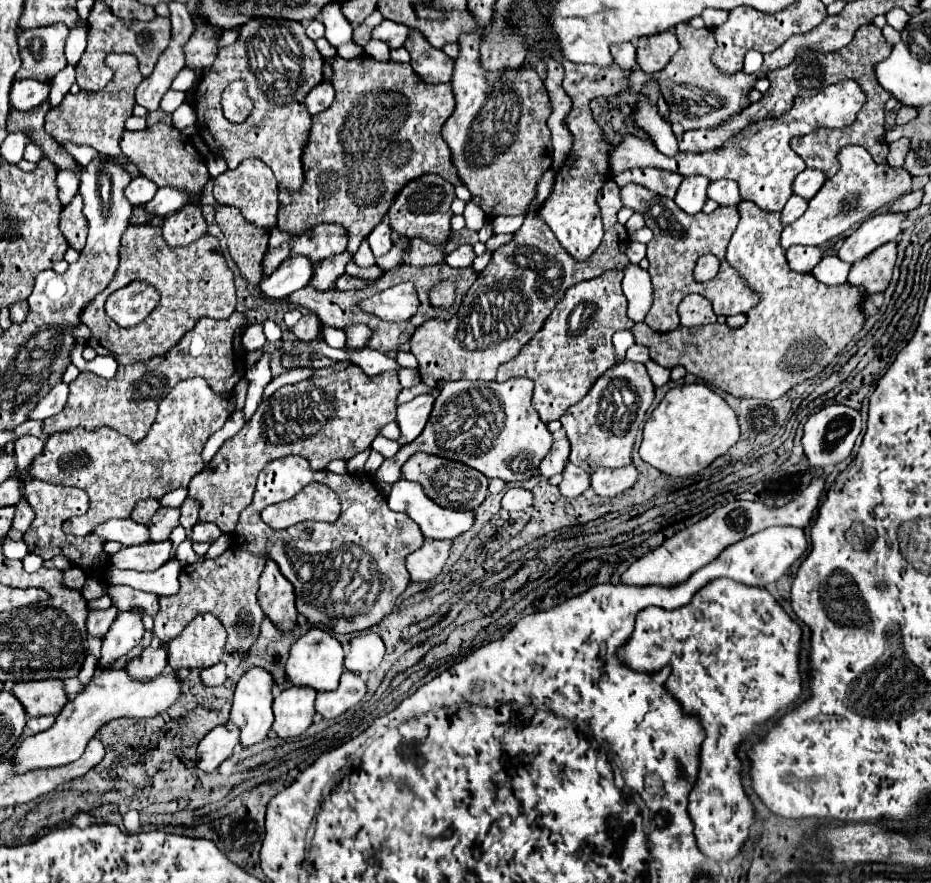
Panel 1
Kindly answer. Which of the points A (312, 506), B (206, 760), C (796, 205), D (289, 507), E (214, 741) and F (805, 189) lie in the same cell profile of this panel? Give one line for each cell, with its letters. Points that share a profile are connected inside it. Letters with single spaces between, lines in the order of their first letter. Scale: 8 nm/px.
A D
B E
C
F

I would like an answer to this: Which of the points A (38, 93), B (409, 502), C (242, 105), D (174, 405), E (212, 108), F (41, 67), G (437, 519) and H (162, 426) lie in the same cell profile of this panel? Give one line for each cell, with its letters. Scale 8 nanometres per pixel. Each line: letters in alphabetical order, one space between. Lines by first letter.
A
B G
C
D H
E
F

